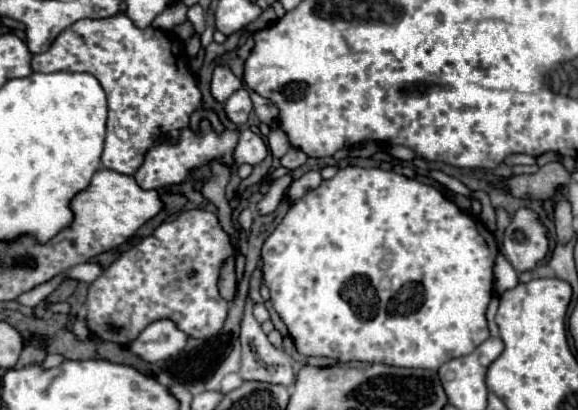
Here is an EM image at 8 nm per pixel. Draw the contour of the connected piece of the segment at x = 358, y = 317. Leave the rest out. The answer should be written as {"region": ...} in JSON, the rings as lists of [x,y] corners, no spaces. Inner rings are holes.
{"region":[[[358,166],[340,168],[332,180],[324,180],[318,188],[310,190],[298,202],[294,202],[288,214],[278,224],[278,228],[266,238],[262,246],[264,280],[270,288],[270,302],[278,312],[278,316],[284,320],[300,354],[326,356],[338,362],[360,360],[360,362],[382,362],[388,366],[406,366],[406,368],[422,366],[426,370],[438,370],[450,358],[470,354],[490,336],[486,322],[486,308],[492,298],[492,284],[494,284],[492,266],[496,254],[498,246],[494,234],[478,218],[460,212],[460,208],[448,202],[434,186],[410,180],[392,170],[358,168]]]}

